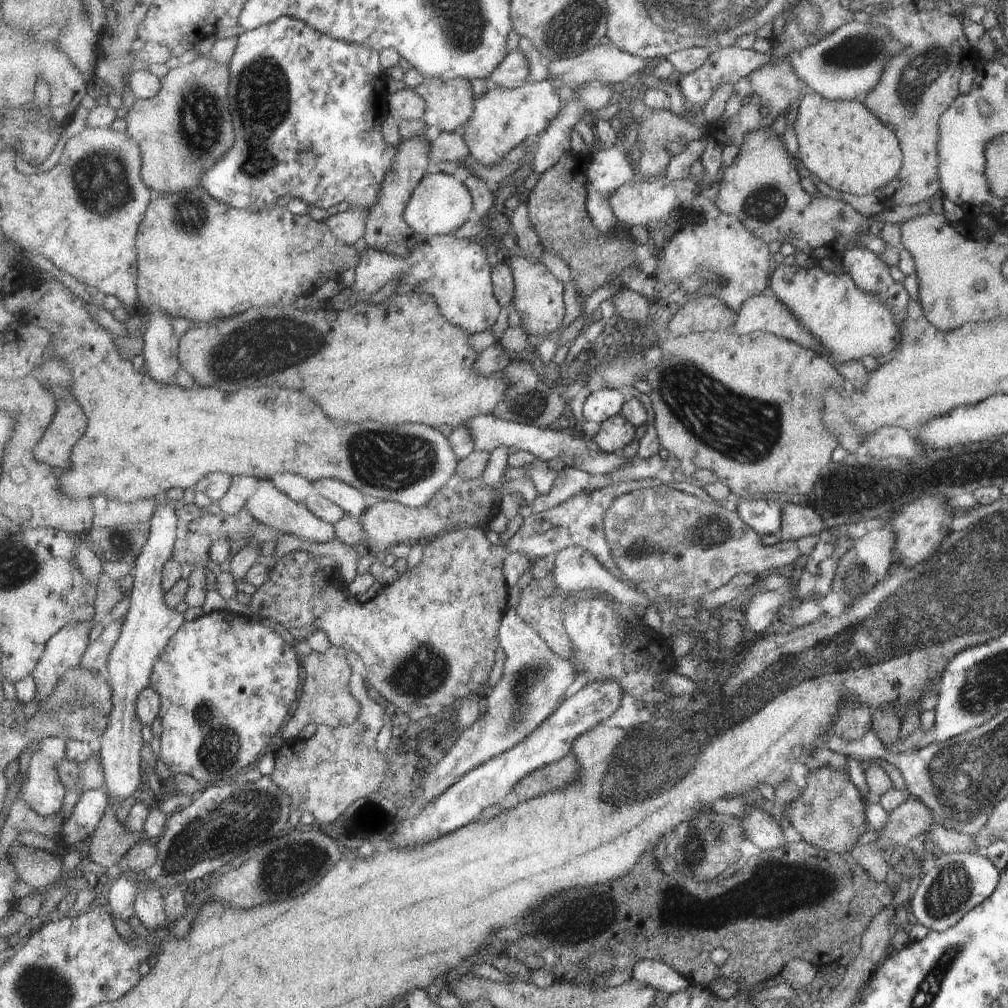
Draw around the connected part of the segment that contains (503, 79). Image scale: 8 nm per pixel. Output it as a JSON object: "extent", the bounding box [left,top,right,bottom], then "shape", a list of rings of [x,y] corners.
{"extent":[489,49,529,89],"shape":[[[517,49],[506,56],[503,64],[497,67],[489,76],[499,85],[499,88],[516,89],[521,87],[529,76],[529,62]]]}

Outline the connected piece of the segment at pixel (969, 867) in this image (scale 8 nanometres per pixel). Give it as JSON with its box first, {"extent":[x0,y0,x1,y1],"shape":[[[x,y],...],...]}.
{"extent":[908,853,997,933],"shape":[[[937,853],[933,868],[920,877],[908,902],[908,910],[917,923],[938,933],[952,927],[970,908],[985,900],[994,891],[997,881],[997,869],[982,854]]]}

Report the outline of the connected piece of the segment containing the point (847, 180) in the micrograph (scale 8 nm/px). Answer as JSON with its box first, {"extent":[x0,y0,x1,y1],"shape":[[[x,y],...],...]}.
{"extent":[793,91,902,196],"shape":[[[807,91],[799,98],[793,130],[798,140],[797,159],[813,175],[813,180],[819,180],[841,193],[861,196],[878,192],[896,177],[901,166],[902,154],[895,135],[855,99],[832,101]]]}

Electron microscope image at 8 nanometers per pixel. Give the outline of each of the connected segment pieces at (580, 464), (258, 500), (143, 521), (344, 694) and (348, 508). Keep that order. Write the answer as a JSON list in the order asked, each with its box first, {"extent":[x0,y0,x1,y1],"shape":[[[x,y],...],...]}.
[{"extent":[461,413,632,474],"shape":[[[493,413],[476,416],[461,426],[465,426],[474,438],[475,452],[487,451],[490,453],[502,446],[515,446],[519,450],[527,450],[527,452],[530,452],[542,461],[560,458],[567,466],[581,469],[591,474],[607,474],[615,471],[616,468],[624,467],[625,463],[632,461],[632,459],[621,457],[619,453],[602,451],[583,434],[581,438],[581,433],[576,430],[567,432],[567,430],[550,430],[548,428],[536,427],[535,425],[522,425],[521,423],[509,422],[495,417]]]},{"extent":[246,478,336,543],"shape":[[[261,478],[255,496],[246,502],[249,514],[263,526],[263,531],[286,532],[314,543],[330,543],[336,539],[334,525],[317,518],[303,502],[294,501],[279,490],[269,478]]]},{"extent":[94,498,160,528],"shape":[[[150,498],[136,503],[122,503],[117,500],[109,501],[107,509],[94,518],[94,527],[119,528],[128,524],[150,525],[160,498]]]},{"extent":[281,645,362,743],"shape":[[[332,645],[327,652],[312,651],[303,657],[303,668],[306,672],[305,688],[302,688],[301,700],[298,700],[298,707],[289,718],[289,724],[285,724],[285,728],[281,730],[282,743],[298,738],[304,726],[315,724],[337,728],[359,720],[362,704],[349,692],[347,684],[352,681],[353,673],[352,666],[349,666],[347,662],[346,650],[346,648]]]},{"extent":[313,479,368,519],"shape":[[[321,479],[313,484],[313,492],[328,498],[340,506],[347,514],[356,519],[361,519],[368,509],[365,504],[365,495],[354,486],[337,479]]]}]

